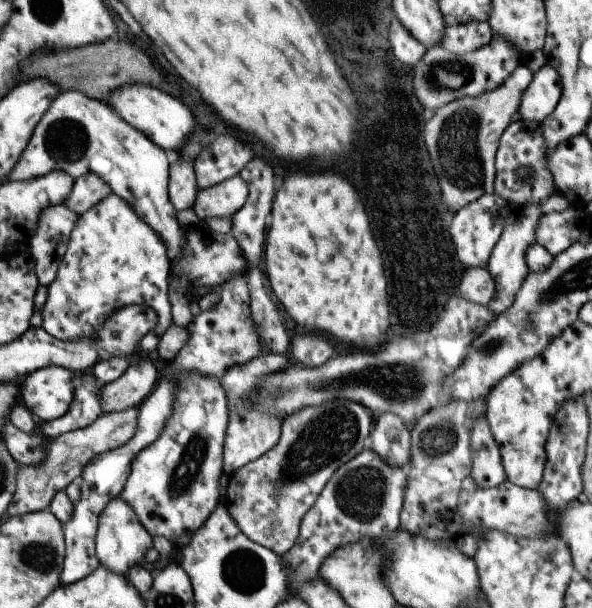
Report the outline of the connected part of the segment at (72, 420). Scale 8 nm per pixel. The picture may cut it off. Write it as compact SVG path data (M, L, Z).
M89 371L76 375L74 380L73 400L67 412L59 418L44 422L41 426L41 432L49 439L89 426L103 413L99 406L99 396L97 396L101 385L90 375Z

